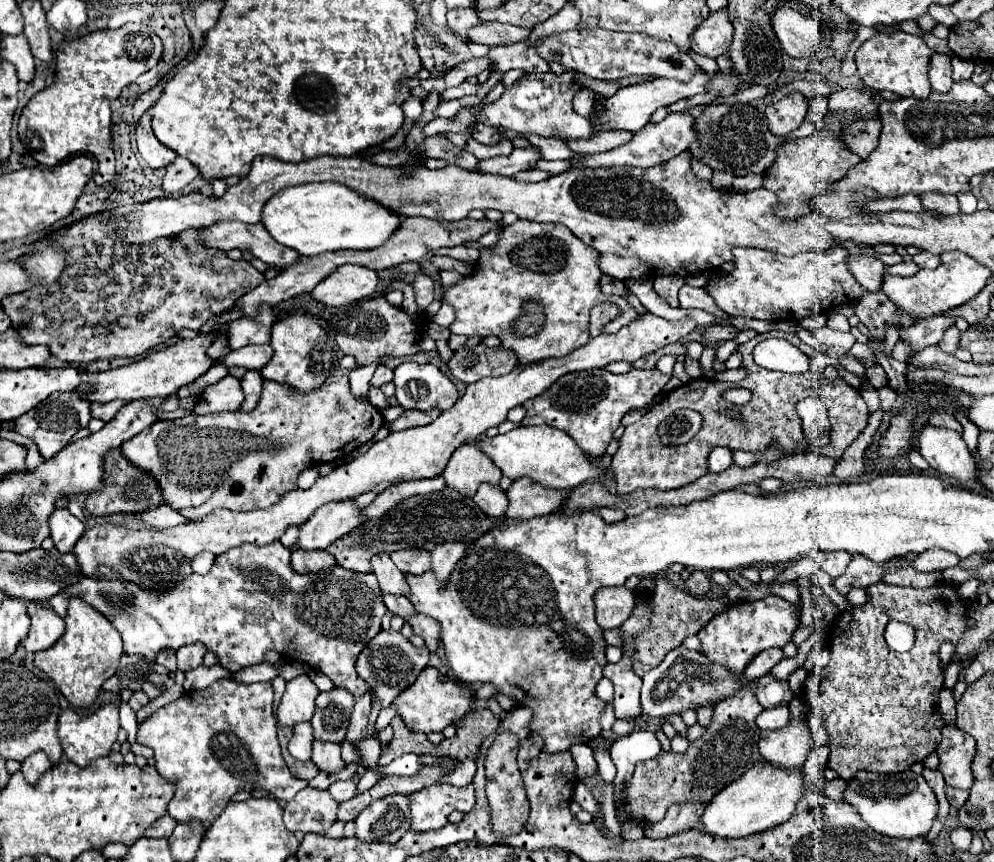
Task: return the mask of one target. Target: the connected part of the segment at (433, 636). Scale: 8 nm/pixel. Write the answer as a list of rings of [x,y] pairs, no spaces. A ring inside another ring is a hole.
[[[414,614],[408,622],[410,622],[412,630],[426,640],[426,646],[432,652],[436,652],[440,648],[440,644],[442,644],[442,640],[440,640],[440,624],[436,624],[436,620],[432,620],[432,618],[424,616],[424,614]]]

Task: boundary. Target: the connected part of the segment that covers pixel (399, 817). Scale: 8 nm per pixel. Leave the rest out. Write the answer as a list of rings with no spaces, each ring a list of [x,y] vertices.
[[[388,796],[372,802],[354,820],[356,838],[364,842],[396,842],[410,830],[406,796]]]

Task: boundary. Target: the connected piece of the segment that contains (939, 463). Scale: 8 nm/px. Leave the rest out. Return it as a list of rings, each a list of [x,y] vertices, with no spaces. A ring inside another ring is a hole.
[[[924,426],[916,438],[918,452],[942,476],[954,478],[960,484],[976,480],[976,462],[960,434],[946,428]]]

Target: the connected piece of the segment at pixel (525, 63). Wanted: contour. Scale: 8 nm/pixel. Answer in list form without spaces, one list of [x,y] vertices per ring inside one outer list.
[[[530,44],[490,48],[490,54],[486,54],[486,58],[492,64],[492,72],[506,72],[512,68],[518,68],[522,72],[550,72],[548,62],[540,60]]]

